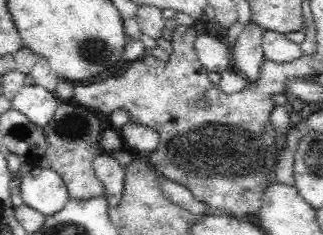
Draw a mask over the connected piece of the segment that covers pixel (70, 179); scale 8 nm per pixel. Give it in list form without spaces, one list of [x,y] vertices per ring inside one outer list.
[[[63,101],[57,106],[55,114],[42,129],[48,144],[46,153],[50,168],[65,181],[68,195],[73,200],[89,200],[104,194],[103,183],[97,178],[92,162],[95,156],[105,154],[100,147],[103,131],[101,120],[93,111],[85,110],[81,106],[67,106]]]

